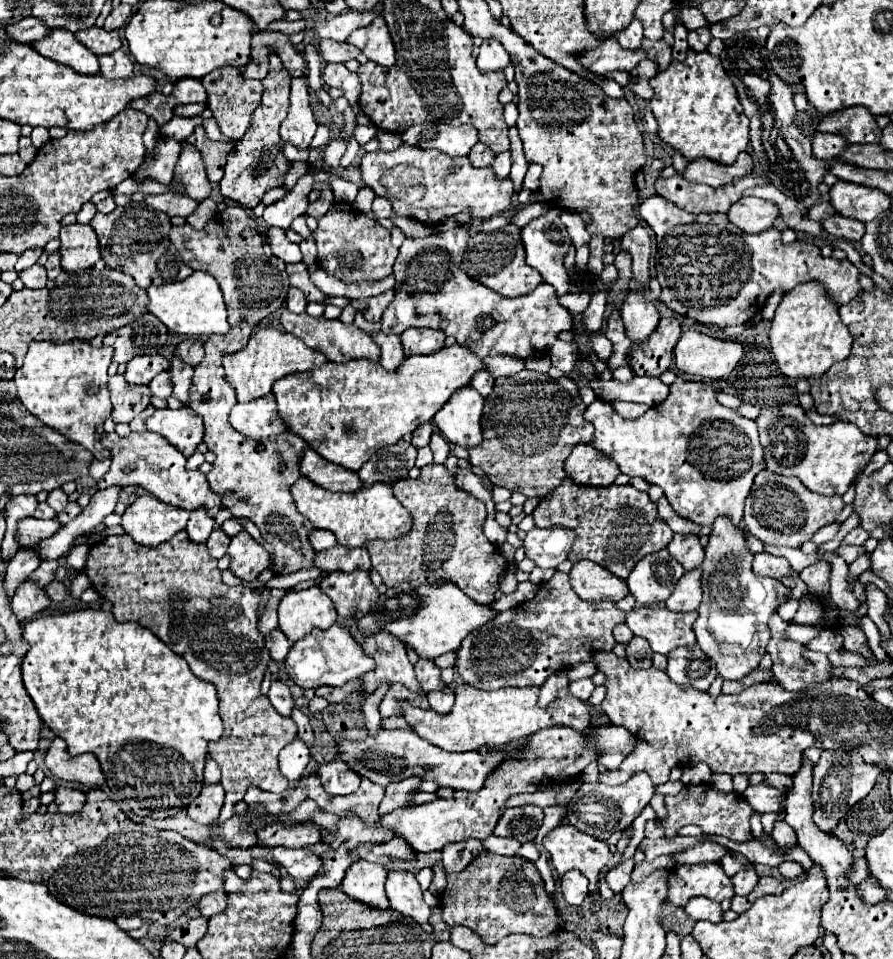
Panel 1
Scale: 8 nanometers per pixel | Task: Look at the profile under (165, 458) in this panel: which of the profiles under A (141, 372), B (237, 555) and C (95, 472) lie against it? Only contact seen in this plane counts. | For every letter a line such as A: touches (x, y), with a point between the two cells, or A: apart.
A: apart
B: apart
C: touches (108, 470)

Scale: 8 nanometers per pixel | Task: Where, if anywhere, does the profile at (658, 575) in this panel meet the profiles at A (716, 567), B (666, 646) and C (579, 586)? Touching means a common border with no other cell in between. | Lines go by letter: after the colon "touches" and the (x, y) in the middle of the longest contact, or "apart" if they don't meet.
A: apart
B: touches (650, 604)
C: touches (627, 586)

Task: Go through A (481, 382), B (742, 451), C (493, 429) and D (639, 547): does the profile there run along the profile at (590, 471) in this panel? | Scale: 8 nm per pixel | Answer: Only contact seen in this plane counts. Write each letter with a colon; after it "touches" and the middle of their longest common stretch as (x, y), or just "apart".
A: apart
B: touches (607, 456)
C: touches (570, 453)
D: touches (586, 484)

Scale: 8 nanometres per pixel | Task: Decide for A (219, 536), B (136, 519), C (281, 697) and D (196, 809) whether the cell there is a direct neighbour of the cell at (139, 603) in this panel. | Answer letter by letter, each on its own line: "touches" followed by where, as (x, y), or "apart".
A: touches (209, 553)
B: touches (152, 545)
C: touches (276, 709)
D: touches (223, 801)

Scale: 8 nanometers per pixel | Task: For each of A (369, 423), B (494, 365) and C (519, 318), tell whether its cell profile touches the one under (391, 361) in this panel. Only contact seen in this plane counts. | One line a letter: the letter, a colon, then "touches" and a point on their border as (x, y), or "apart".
A: touches (394, 368)
B: apart
C: touches (389, 333)

